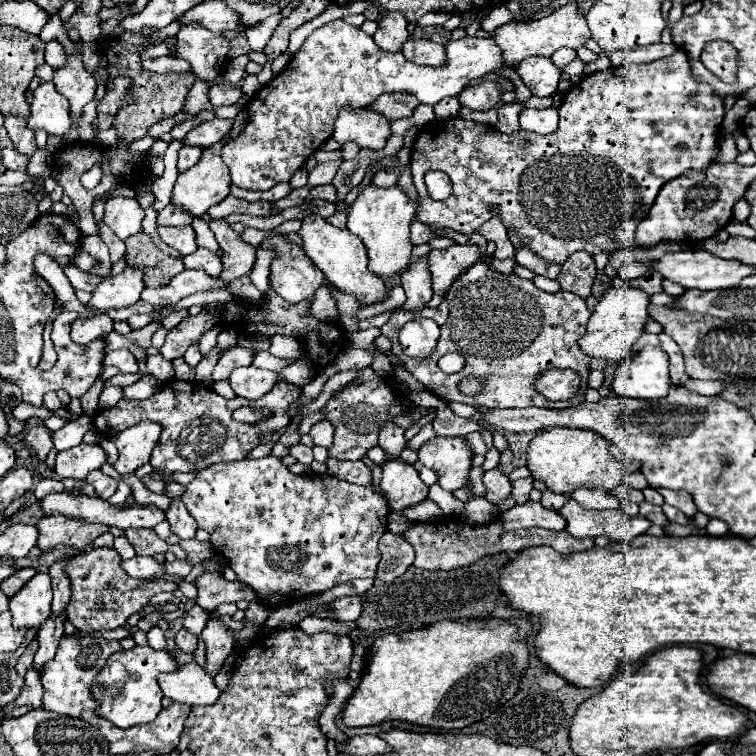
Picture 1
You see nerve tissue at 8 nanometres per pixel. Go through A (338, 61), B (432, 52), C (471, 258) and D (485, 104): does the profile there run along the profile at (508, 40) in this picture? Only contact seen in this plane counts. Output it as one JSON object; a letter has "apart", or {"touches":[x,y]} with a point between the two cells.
{"A":{"touches":[501,50]},"B":"apart","C":"apart","D":"apart"}

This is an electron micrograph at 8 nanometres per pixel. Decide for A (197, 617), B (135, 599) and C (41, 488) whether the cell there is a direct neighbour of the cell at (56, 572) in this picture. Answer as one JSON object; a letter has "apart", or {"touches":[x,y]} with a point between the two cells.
{"A":"apart","B":{"touches":[70,585]},"C":"apart"}

